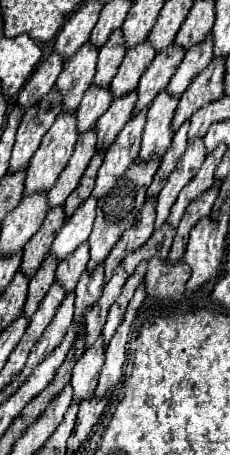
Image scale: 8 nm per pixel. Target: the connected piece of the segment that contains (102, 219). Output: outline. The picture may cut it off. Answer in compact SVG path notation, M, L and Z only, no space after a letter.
M135 160L135 164L117 180L117 184L109 190L109 194L97 202L97 218L93 224L93 232L89 236L89 252L91 252L91 260L87 264L89 272L93 272L109 256L109 252L113 250L117 240L121 238L121 232L133 228L135 218L143 208L145 192L147 192L157 168L159 168L157 160L153 160L151 164L141 164L139 160Z

